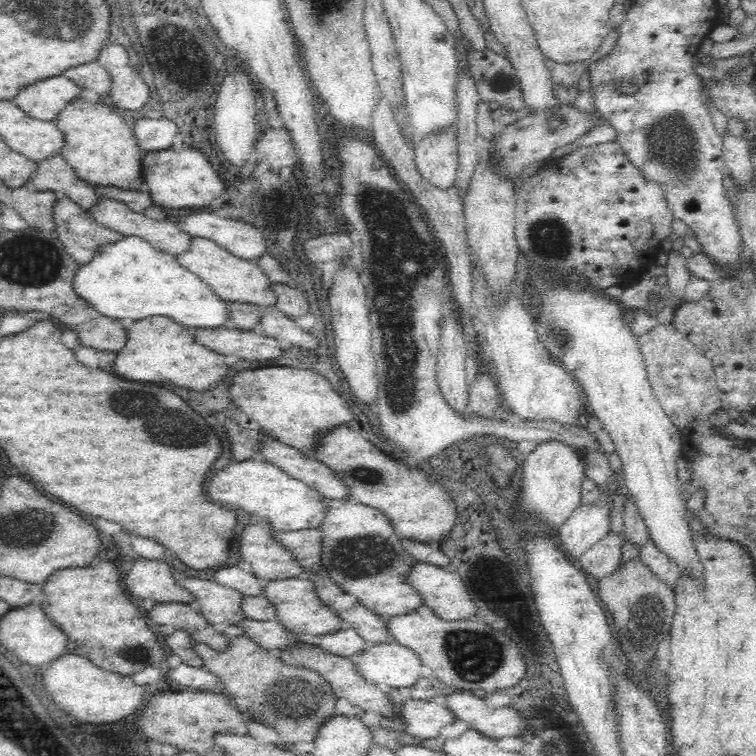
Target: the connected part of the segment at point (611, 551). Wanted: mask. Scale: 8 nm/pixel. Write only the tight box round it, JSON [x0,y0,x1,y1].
[578,531,629,579]

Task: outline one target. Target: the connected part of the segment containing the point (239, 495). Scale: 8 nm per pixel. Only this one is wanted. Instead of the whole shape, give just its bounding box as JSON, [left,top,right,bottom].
[206,457,331,531]

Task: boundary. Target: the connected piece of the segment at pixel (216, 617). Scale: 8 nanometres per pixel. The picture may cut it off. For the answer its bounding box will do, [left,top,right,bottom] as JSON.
[179,578,248,626]

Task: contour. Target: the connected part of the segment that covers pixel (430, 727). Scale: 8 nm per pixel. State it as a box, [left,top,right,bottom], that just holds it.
[404,699,458,738]

